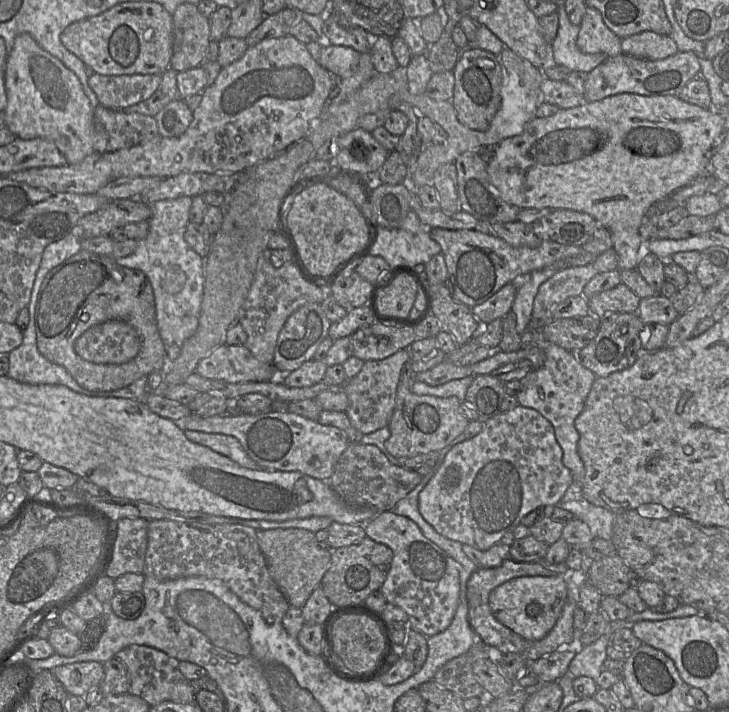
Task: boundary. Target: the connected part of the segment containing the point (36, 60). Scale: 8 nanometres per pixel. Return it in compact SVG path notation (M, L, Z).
M26 33L16 36L5 66L7 106L4 109L5 126L18 138L29 140L43 138L53 142L69 164L79 164L94 152L93 111L89 98L77 76L59 59L42 49Z

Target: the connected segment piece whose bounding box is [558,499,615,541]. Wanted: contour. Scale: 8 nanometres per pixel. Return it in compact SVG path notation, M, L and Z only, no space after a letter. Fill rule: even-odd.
M585 499L579 501L560 502L561 508L571 512L574 516L586 523L594 538L610 540L615 514L603 507L591 504Z

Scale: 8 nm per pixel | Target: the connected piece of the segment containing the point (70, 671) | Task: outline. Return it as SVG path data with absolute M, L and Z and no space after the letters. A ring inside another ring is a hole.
M97 661L75 662L51 670L70 695L84 696L90 689L99 687L103 677L103 663Z

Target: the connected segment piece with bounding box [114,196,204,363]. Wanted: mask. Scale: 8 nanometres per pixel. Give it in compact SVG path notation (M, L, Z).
M189 196L151 203L152 216L148 221L147 236L139 241L133 254L114 258L122 267L142 271L150 281L155 298L157 327L168 363L178 357L184 342L195 333L204 294L204 258L184 238L191 205L192 197Z

